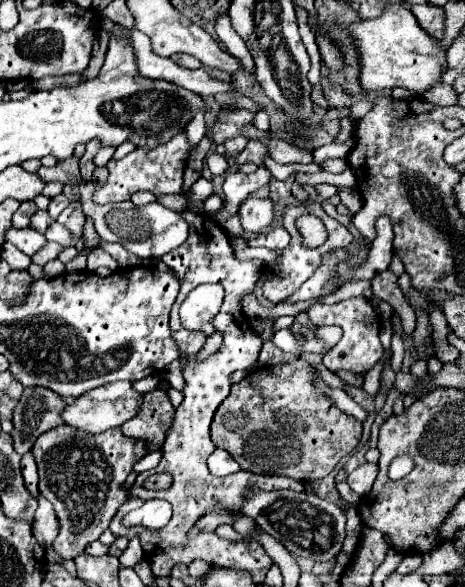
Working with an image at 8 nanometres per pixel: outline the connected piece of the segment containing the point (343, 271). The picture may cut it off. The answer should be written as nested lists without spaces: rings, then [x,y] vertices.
[[[380,216],[375,227],[377,236],[372,242],[370,256],[368,256],[366,264],[358,266],[356,270],[350,270],[350,266],[346,266],[346,264],[338,266],[338,274],[344,278],[344,282],[372,280],[378,272],[388,270],[388,264],[390,264],[390,258],[392,258],[392,240],[394,240],[392,222],[388,220],[388,216]]]

